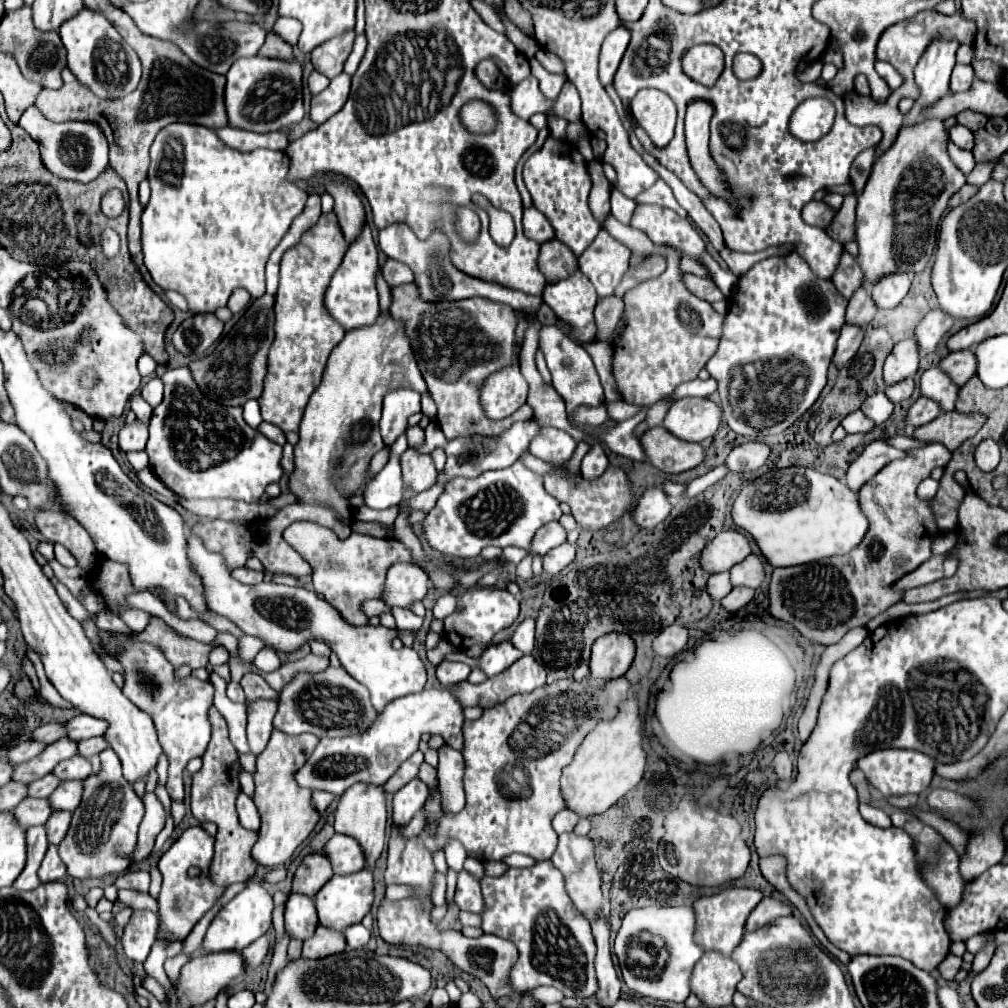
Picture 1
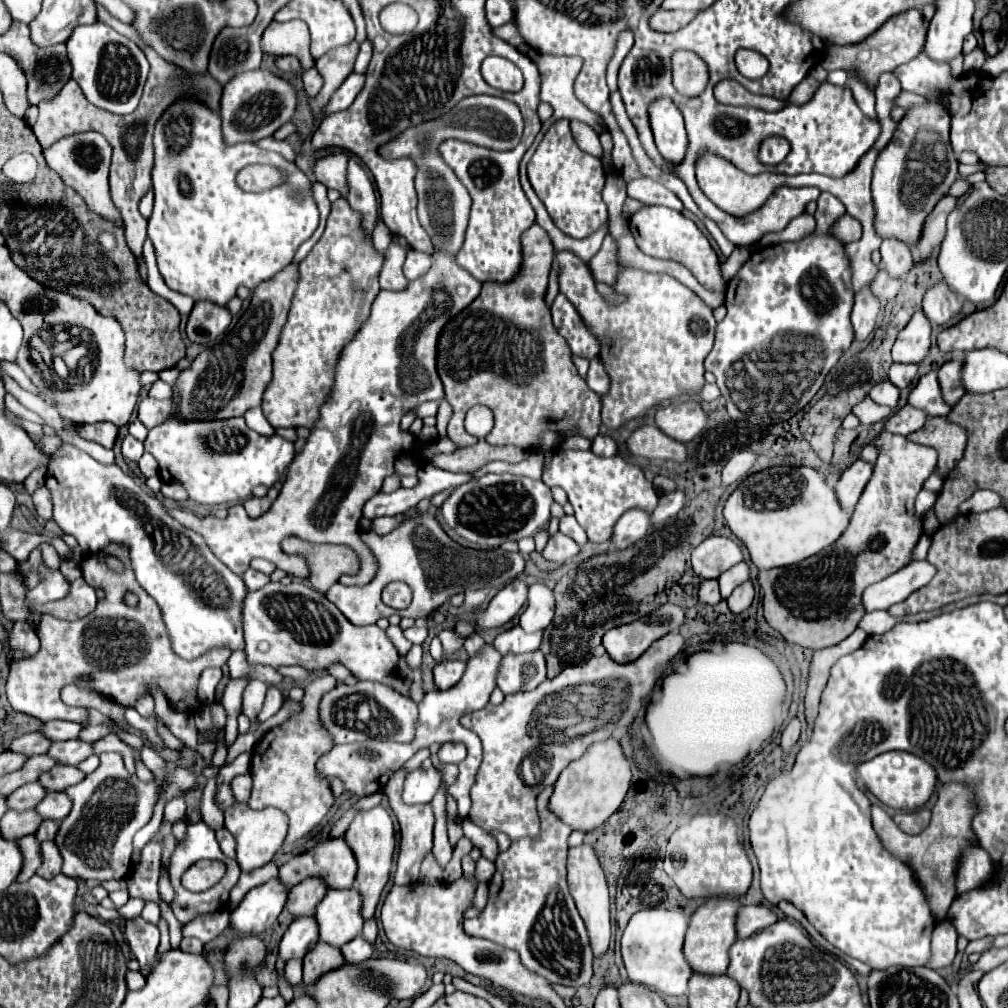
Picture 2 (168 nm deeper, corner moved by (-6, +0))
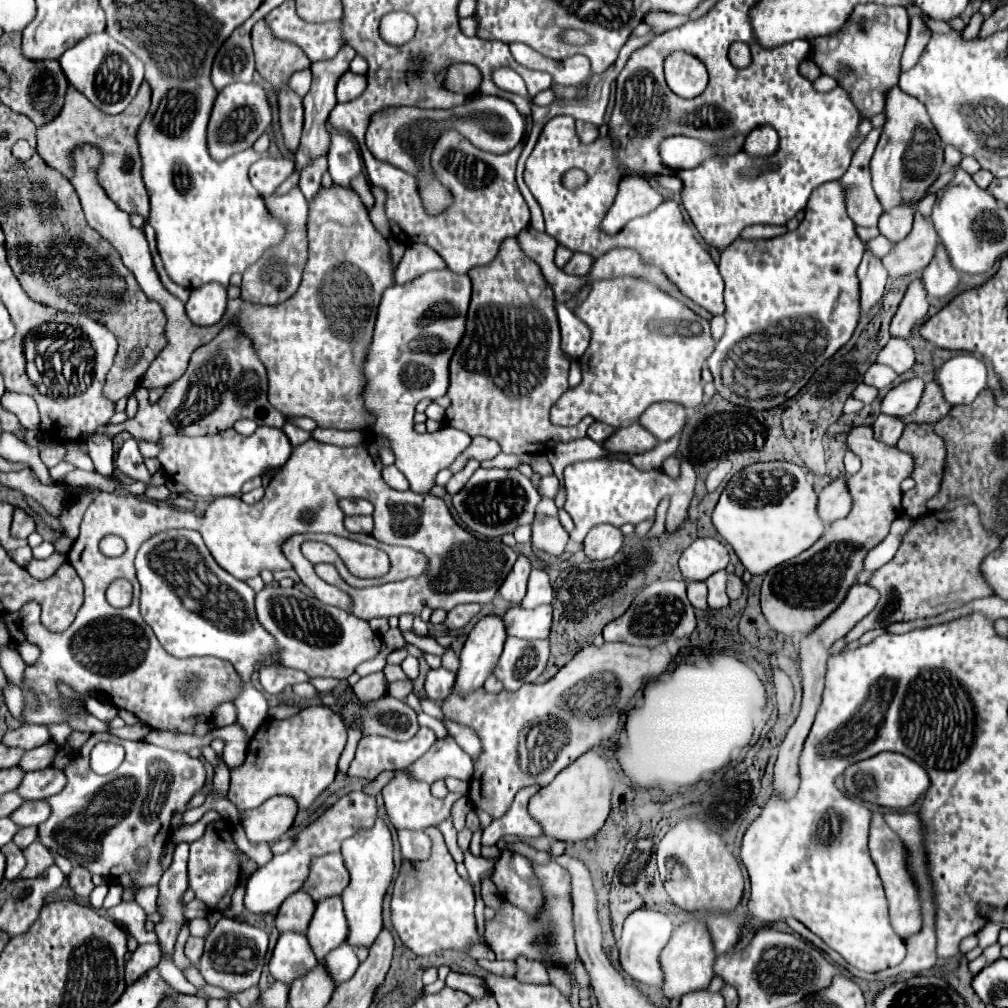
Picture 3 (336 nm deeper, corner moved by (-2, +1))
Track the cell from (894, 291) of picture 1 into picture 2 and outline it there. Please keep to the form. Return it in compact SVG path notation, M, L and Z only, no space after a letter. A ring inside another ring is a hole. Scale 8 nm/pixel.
M886 238L880 246L880 254L882 254L882 268L888 270L888 274L894 278L904 278L914 266L912 248L898 238Z

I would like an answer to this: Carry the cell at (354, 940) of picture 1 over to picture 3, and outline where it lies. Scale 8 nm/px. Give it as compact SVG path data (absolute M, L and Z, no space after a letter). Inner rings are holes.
M342 943L342 945L336 947L334 951L330 951L330 953L326 955L324 963L328 965L328 973L332 973L332 979L334 979L336 983L348 981L348 979L356 973L356 967L360 965L354 947L348 945L348 943Z

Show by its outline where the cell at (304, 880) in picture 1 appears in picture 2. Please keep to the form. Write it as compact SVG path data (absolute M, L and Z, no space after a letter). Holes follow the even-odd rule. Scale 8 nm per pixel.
M308 878L308 880L300 882L298 886L294 886L290 890L286 910L294 918L298 918L298 916L314 916L316 906L324 898L324 894L326 894L326 884L322 880Z

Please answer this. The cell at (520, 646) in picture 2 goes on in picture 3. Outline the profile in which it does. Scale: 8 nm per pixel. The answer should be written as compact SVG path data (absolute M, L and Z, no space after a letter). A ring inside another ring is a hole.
M514 605L504 617L506 635L520 637L520 639L546 639L552 623L552 607L536 607L532 611Z

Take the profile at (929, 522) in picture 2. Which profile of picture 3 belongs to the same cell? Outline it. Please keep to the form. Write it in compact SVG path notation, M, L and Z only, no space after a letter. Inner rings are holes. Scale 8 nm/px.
M908 423L902 437L900 437L900 441L896 443L896 447L900 447L902 451L912 453L914 459L916 459L916 469L912 473L912 479L916 481L916 487L912 491L904 493L902 505L904 505L904 511L910 517L920 519L920 515L928 513L926 501L932 499L932 495L936 495L938 489L940 489L940 479L942 479L944 463L946 463L946 447L944 447L944 441L934 435L934 427L928 425L928 423L926 425L924 423Z

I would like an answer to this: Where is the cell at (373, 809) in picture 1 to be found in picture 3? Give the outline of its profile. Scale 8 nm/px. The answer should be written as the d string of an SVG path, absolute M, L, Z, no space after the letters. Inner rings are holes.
M376 817L376 823L370 829L356 831L356 835L342 843L342 857L350 871L350 885L342 893L344 913L350 925L348 943L354 947L358 945L370 947L376 941L378 933L382 931L382 899L392 881L394 871L392 833L386 827L386 823L380 817Z

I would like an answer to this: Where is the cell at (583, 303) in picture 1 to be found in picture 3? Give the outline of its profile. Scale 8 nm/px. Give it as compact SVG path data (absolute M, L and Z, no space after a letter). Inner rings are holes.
M556 303L556 315L562 331L562 351L572 359L580 359L588 349L590 341L588 327L564 303Z

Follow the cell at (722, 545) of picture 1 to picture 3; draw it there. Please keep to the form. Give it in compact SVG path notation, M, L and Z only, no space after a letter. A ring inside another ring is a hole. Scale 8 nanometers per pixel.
M714 537L696 539L680 557L680 571L686 581L706 581L712 573L726 569L730 553L724 543Z

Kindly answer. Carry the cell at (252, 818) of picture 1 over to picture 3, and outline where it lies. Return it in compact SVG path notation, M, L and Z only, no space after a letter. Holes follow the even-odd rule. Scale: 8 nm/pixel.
M234 723L230 727L224 727L224 729L216 729L212 735L224 739L224 743L226 743L224 761L226 761L228 769L236 769L240 763L244 763L246 735L244 735L244 731L242 731L242 727L238 723Z

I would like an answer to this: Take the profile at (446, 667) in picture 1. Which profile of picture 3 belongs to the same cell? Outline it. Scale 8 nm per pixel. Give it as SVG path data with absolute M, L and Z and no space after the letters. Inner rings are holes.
M444 667L430 669L428 675L426 675L426 695L428 695L428 699L432 699L432 701L446 699L448 693L452 691L454 679L456 679L454 671L448 671Z

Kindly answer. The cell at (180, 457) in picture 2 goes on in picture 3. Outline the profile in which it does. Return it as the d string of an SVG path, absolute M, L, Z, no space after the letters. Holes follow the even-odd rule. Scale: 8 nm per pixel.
M258 427L250 437L240 435L236 429L220 431L216 435L186 437L186 435L166 435L158 441L162 445L158 461L174 483L184 485L196 497L224 497L240 495L240 487L270 469L282 467L290 453L292 445L282 429L276 427Z

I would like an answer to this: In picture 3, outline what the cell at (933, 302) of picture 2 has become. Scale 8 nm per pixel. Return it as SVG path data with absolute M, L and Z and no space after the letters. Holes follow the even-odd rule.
M938 245L932 263L924 269L924 275L922 275L922 283L924 283L926 293L934 299L942 299L956 289L958 277L960 275L952 269L944 247Z

